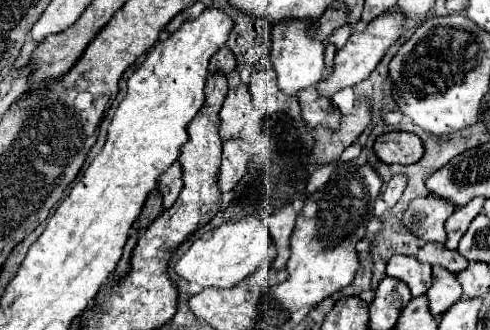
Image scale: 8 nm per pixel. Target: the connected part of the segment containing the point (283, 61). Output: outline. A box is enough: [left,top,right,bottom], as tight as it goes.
[271,21,325,95]

